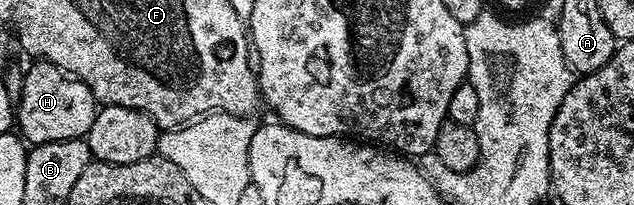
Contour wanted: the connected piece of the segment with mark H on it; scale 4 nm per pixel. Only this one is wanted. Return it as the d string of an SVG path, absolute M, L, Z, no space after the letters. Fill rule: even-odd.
M38 60L27 70L22 93L16 96L16 128L31 145L81 140L89 137L95 111L94 95L83 80L63 72L55 64Z

